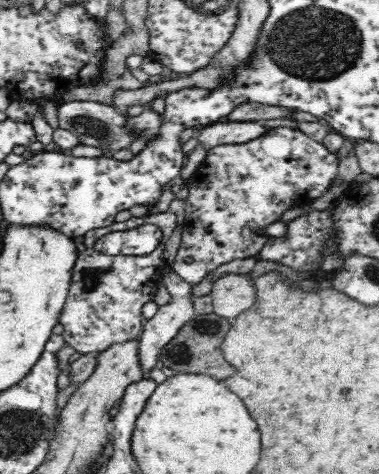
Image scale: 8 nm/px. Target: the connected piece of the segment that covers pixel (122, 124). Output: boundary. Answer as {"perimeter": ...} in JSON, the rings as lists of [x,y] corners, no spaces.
{"perimeter":[[[91,100],[63,102],[59,105],[59,127],[71,131],[80,143],[98,147],[105,153],[108,150],[110,156],[118,150],[130,150],[131,145],[137,140],[143,140],[147,146],[156,136],[156,131],[140,130],[132,126],[127,114],[120,114],[114,106]]]}

